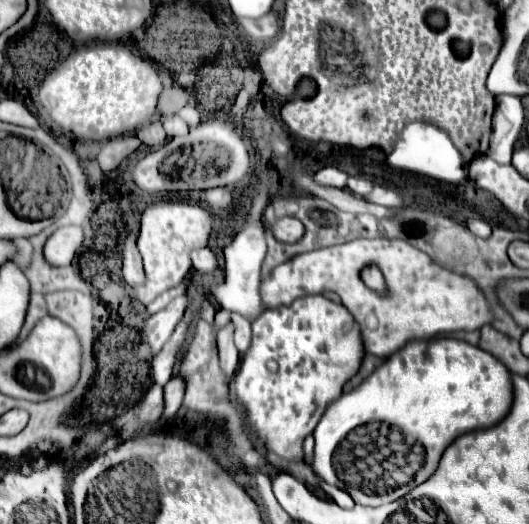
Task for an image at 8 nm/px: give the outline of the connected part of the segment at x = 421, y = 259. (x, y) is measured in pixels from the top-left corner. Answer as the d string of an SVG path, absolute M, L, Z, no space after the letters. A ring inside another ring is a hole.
M363 238L299 254L277 266L261 282L261 298L265 308L289 306L295 298L323 292L339 294L343 306L361 326L365 350L381 358L395 354L395 350L401 350L407 342L429 340L437 334L459 330L479 330L493 320L487 298L471 278L441 268L425 252L419 252L405 240ZM371 264L375 264L385 276L385 294L375 294L369 290L359 276L361 270Z

